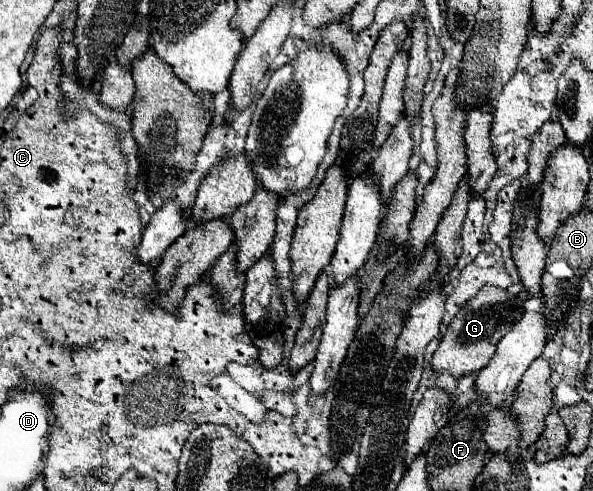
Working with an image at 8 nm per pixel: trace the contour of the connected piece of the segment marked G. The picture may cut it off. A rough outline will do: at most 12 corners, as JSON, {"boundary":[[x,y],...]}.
{"boundary":[[484,285],[450,321],[432,369],[488,365],[524,303]]}

